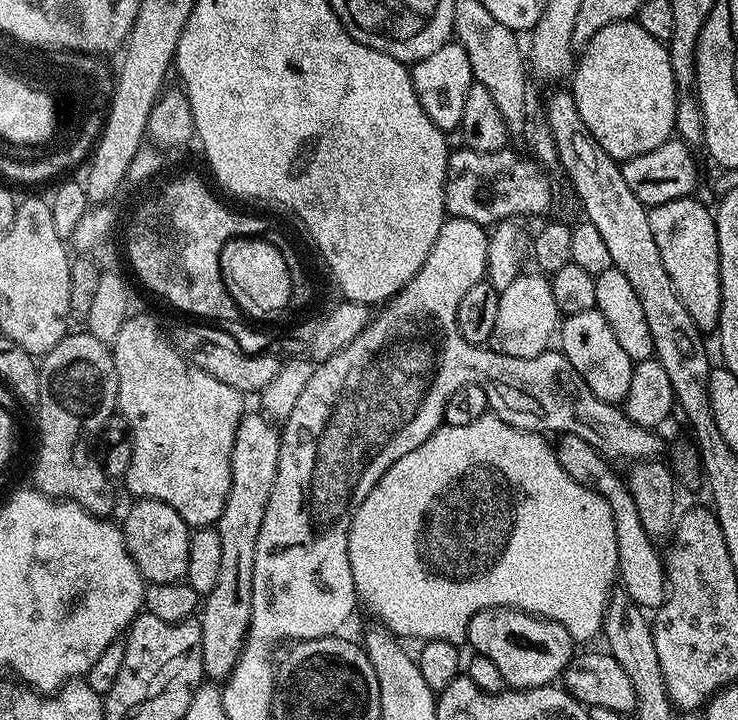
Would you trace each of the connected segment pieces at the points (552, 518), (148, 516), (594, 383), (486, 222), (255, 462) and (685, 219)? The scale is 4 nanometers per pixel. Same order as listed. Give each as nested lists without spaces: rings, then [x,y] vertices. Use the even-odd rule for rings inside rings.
[[[485,414],[478,418],[478,422],[469,422],[467,426],[444,424],[437,428],[430,438],[426,438],[426,442],[422,442],[422,446],[418,446],[418,450],[410,450],[410,454],[398,458],[398,462],[394,462],[394,466],[390,466],[390,470],[378,478],[370,494],[366,494],[352,515],[352,525],[348,531],[348,557],[359,603],[363,607],[365,604],[393,636],[413,636],[416,642],[445,640],[459,645],[467,637],[470,618],[484,608],[518,608],[521,612],[543,616],[546,620],[566,626],[576,642],[592,640],[595,636],[597,639],[601,635],[608,597],[612,595],[618,580],[618,542],[614,538],[612,511],[597,492],[574,482],[574,478],[570,478],[570,474],[558,466],[553,445],[544,440],[547,439],[535,430],[513,428],[499,415]]]
[[[137,499],[136,504],[122,519],[122,531],[126,550],[130,550],[130,558],[138,566],[148,584],[179,584],[188,575],[188,559],[190,558],[190,538],[192,532],[188,524],[174,510],[174,506],[166,506],[166,502]]]
[[[595,308],[582,310],[582,314],[564,316],[558,328],[558,348],[564,357],[578,370],[580,380],[594,390],[598,398],[607,404],[619,405],[626,398],[626,390],[630,390],[630,374],[633,360],[610,330],[610,322],[602,318],[602,314]]]
[[[460,146],[460,149],[449,151],[448,154],[448,169],[446,170],[446,206],[444,207],[445,213],[449,217],[457,220],[469,220],[481,226],[495,226],[502,220],[510,220],[513,218],[524,218],[520,216],[540,216],[543,212],[548,212],[552,208],[552,180],[547,176],[545,169],[541,167],[535,159],[529,158],[527,160],[524,156],[519,156],[518,153],[512,152],[511,147],[503,148],[497,152],[475,152],[473,148],[467,146]]]
[[[255,410],[245,411],[238,422],[238,430],[234,434],[234,450],[230,454],[230,494],[226,498],[226,506],[222,510],[220,519],[216,521],[214,527],[218,538],[222,538],[222,562],[218,565],[222,570],[218,574],[218,583],[214,590],[210,590],[208,595],[203,597],[202,603],[198,609],[198,623],[200,626],[200,641],[202,642],[202,666],[204,675],[209,681],[223,682],[228,679],[238,658],[244,649],[244,642],[248,639],[248,629],[252,627],[252,599],[254,598],[254,554],[256,553],[256,543],[258,542],[258,530],[262,530],[262,518],[266,518],[266,502],[270,502],[270,490],[274,490],[274,474],[278,474],[278,454],[280,453],[280,428],[277,421],[263,411]]]
[[[685,198],[651,205],[648,217],[654,242],[658,242],[658,254],[662,254],[662,266],[666,266],[666,274],[670,274],[674,290],[678,298],[682,298],[682,306],[690,310],[690,318],[694,318],[701,333],[708,334],[720,323],[722,302],[715,215],[696,198]]]

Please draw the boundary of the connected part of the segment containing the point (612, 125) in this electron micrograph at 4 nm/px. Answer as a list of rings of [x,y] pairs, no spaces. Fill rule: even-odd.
[[[635,19],[602,26],[590,38],[575,61],[570,91],[586,130],[617,162],[658,150],[658,146],[673,139],[676,79],[668,50],[661,41],[650,38]]]

